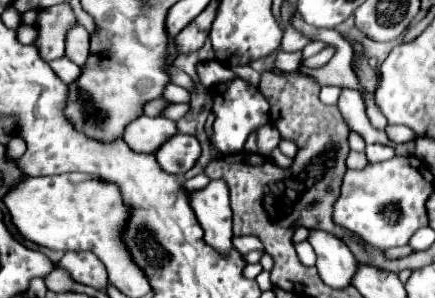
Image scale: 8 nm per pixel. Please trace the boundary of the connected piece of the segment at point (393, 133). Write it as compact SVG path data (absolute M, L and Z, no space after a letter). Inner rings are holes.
M388 126L386 134L392 142L412 142L412 140L416 140L414 132L410 132L410 128L406 128L406 126Z

